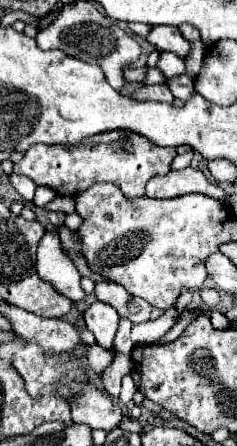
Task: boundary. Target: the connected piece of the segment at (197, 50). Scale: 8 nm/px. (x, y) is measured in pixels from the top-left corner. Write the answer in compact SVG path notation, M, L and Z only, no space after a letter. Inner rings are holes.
M194 42L191 44L191 52L185 58L186 74L192 78L195 78L200 72L200 64L202 65L202 58L204 58L204 46L205 44L200 42Z

